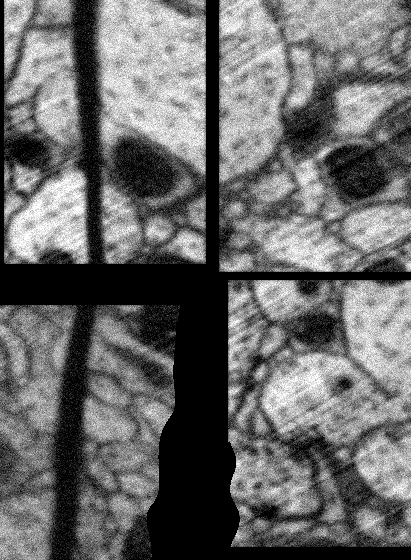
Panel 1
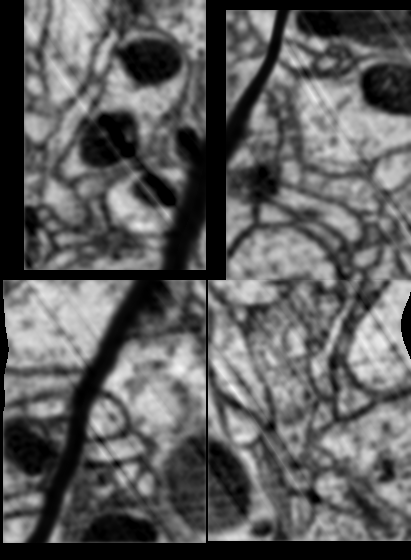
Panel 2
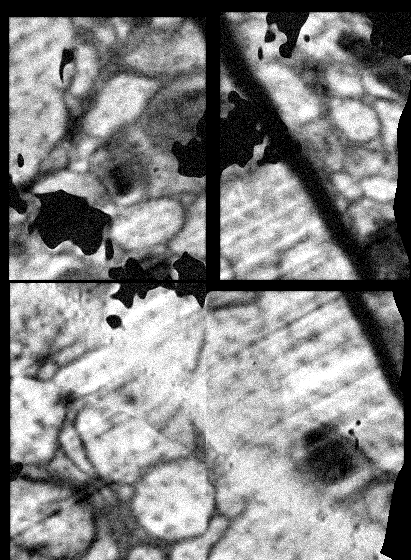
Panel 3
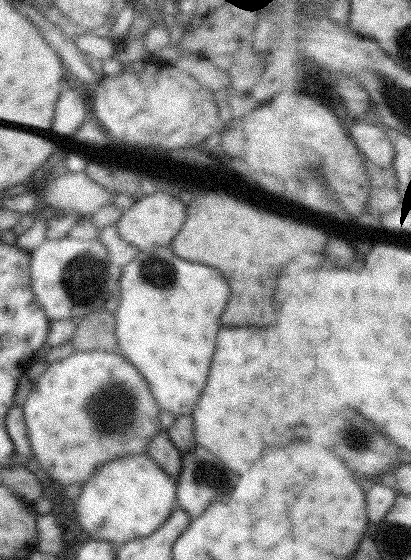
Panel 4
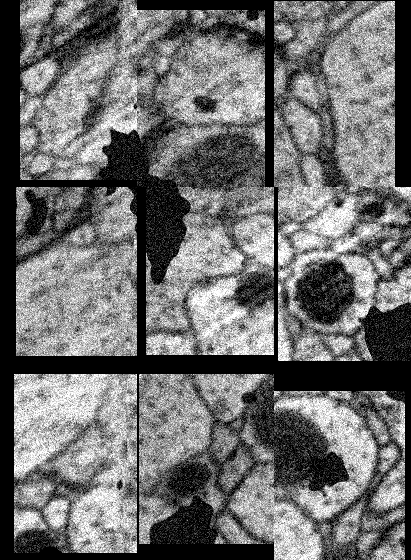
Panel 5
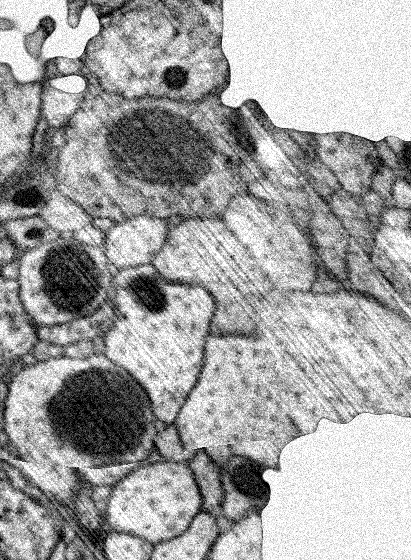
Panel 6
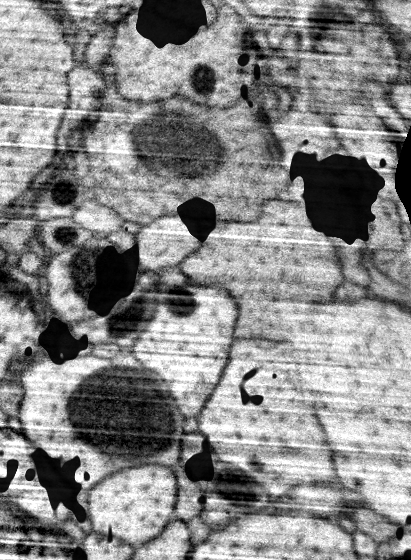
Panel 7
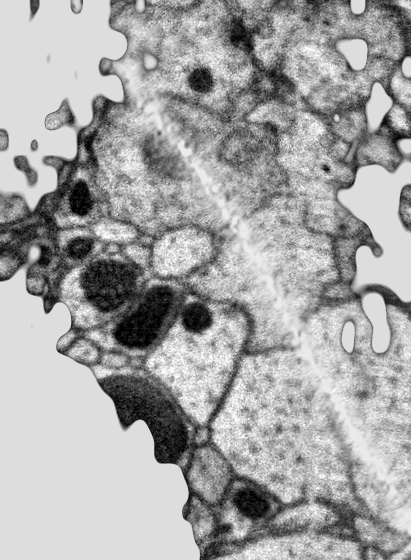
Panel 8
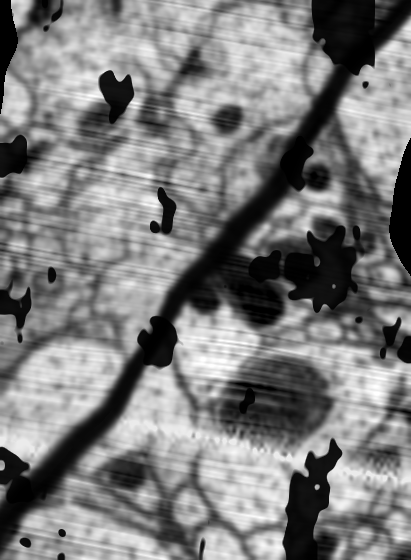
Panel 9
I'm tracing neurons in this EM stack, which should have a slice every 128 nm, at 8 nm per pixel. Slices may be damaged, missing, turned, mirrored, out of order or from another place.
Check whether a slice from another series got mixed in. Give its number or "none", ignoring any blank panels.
2

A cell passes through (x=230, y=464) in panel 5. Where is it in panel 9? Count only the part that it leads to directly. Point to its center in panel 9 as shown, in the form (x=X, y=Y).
(x=190, y=509)

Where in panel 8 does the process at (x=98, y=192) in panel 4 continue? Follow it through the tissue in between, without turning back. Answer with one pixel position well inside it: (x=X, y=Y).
(x=108, y=231)

